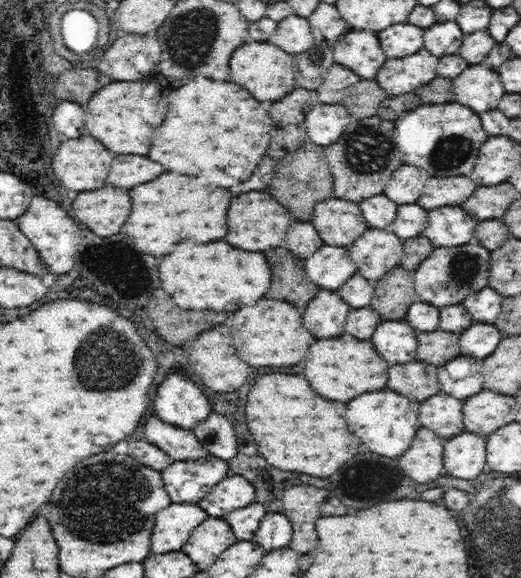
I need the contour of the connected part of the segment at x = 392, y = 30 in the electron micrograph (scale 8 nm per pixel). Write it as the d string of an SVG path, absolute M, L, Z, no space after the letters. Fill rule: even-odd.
M398 23L377 32L377 36L387 59L414 55L423 45L422 29L412 23Z

